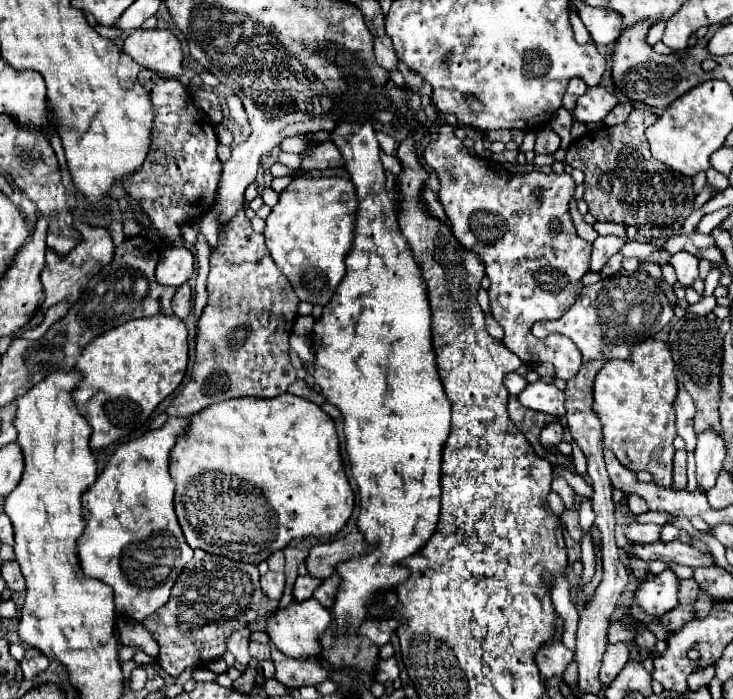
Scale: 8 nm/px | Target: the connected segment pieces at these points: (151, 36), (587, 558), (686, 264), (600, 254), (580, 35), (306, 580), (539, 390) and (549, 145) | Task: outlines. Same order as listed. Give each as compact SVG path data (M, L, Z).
M134 30L126 36L122 50L140 66L170 78L182 74L182 48L166 30Z
M588 532L582 534L582 540L580 540L580 546L582 546L582 564L584 564L584 570L582 570L582 576L580 580L586 584L592 580L594 572L596 572L596 556L594 556L594 542L592 542L592 536Z
M678 252L670 258L670 264L676 270L678 282L684 286L690 286L694 282L694 278L698 276L698 258L688 254L688 252Z
M598 236L592 244L592 268L594 272L600 272L600 268L610 260L612 254L616 254L622 248L624 240L618 236Z
M571 11L570 22L574 31L575 40L579 44L593 43L590 34L576 12Z
M298 576L296 584L294 584L294 598L298 602L304 602L312 596L312 592L322 584L322 580L314 578L314 576Z
M536 380L518 394L518 400L524 408L552 414L552 416L564 416L564 392L558 390L554 384L546 384L542 380Z
M542 128L536 132L536 154L554 154L560 148L560 136L550 128Z

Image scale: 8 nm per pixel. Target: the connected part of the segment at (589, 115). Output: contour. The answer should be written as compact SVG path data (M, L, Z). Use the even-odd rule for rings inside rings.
M594 86L588 88L584 96L578 98L578 104L572 112L572 116L578 122L602 122L606 118L606 114L618 106L618 98L608 92L604 86Z

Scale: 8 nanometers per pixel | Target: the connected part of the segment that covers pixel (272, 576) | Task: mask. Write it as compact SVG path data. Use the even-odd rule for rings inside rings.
M268 570L262 578L260 578L260 586L262 592L272 598L272 600L280 600L282 590L284 590L284 572L272 572Z

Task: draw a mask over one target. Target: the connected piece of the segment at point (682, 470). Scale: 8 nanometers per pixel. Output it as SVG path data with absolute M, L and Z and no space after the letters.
M676 450L676 454L674 454L672 488L674 490L684 490L686 488L686 452L684 450Z

